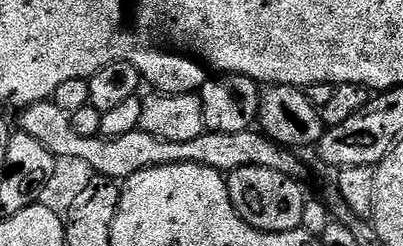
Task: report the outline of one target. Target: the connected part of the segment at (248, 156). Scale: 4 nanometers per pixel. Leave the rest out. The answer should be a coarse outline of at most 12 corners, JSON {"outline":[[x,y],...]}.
{"outline":[[52,101],[19,111],[23,133],[58,160],[123,180],[197,162],[303,179],[299,153],[259,129],[171,142],[145,130],[78,136]]}

